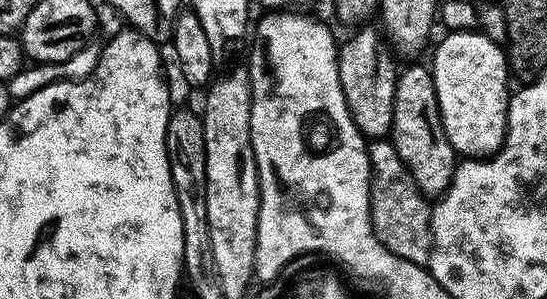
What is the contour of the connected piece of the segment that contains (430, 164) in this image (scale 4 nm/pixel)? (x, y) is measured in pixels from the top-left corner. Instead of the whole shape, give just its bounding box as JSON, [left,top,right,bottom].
[389,67,457,197]

